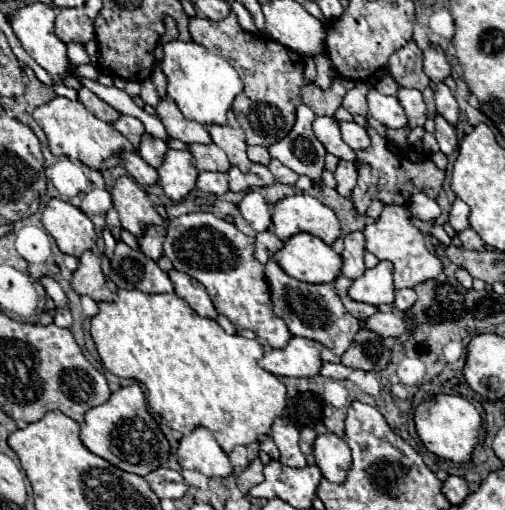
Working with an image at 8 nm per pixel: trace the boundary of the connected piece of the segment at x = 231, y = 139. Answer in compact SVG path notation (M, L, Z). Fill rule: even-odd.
M228 112L228 122L226 124L210 124L208 132L212 136L212 142L226 152L230 164L238 166L242 172L248 172L248 168L250 168L250 160L246 156L246 146L248 144L244 142L244 132L236 124L234 114Z

